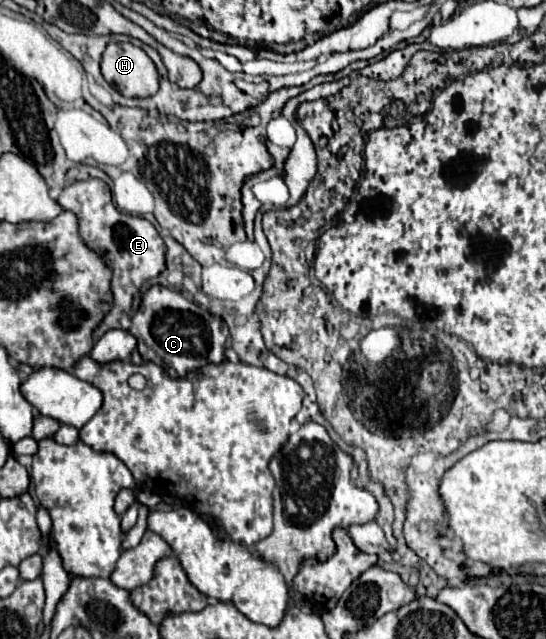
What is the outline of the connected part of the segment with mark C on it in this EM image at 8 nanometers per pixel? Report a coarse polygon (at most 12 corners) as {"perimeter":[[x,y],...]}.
{"perimeter":[[162,285],[130,333],[174,379],[226,361],[224,319]]}

